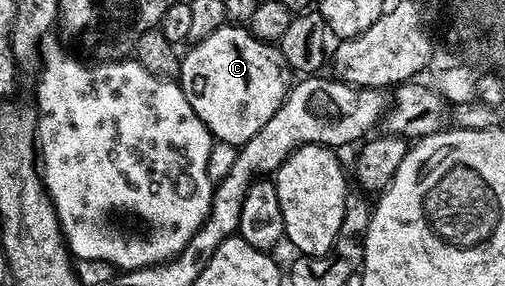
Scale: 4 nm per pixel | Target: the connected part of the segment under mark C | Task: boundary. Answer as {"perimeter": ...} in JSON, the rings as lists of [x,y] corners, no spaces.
{"perimeter":[[[222,24],[182,53],[177,83],[183,88],[193,114],[205,122],[212,137],[242,146],[277,114],[289,91],[289,69],[274,43],[259,41],[246,27]]]}

